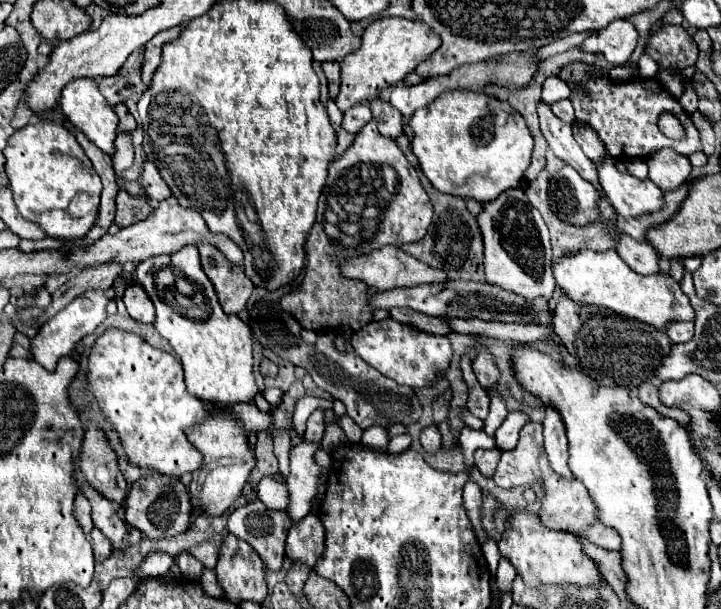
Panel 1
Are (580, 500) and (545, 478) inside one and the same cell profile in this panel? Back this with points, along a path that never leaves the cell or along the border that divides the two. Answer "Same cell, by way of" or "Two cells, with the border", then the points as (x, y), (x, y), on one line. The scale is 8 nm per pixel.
Same cell, by way of (560, 497)

